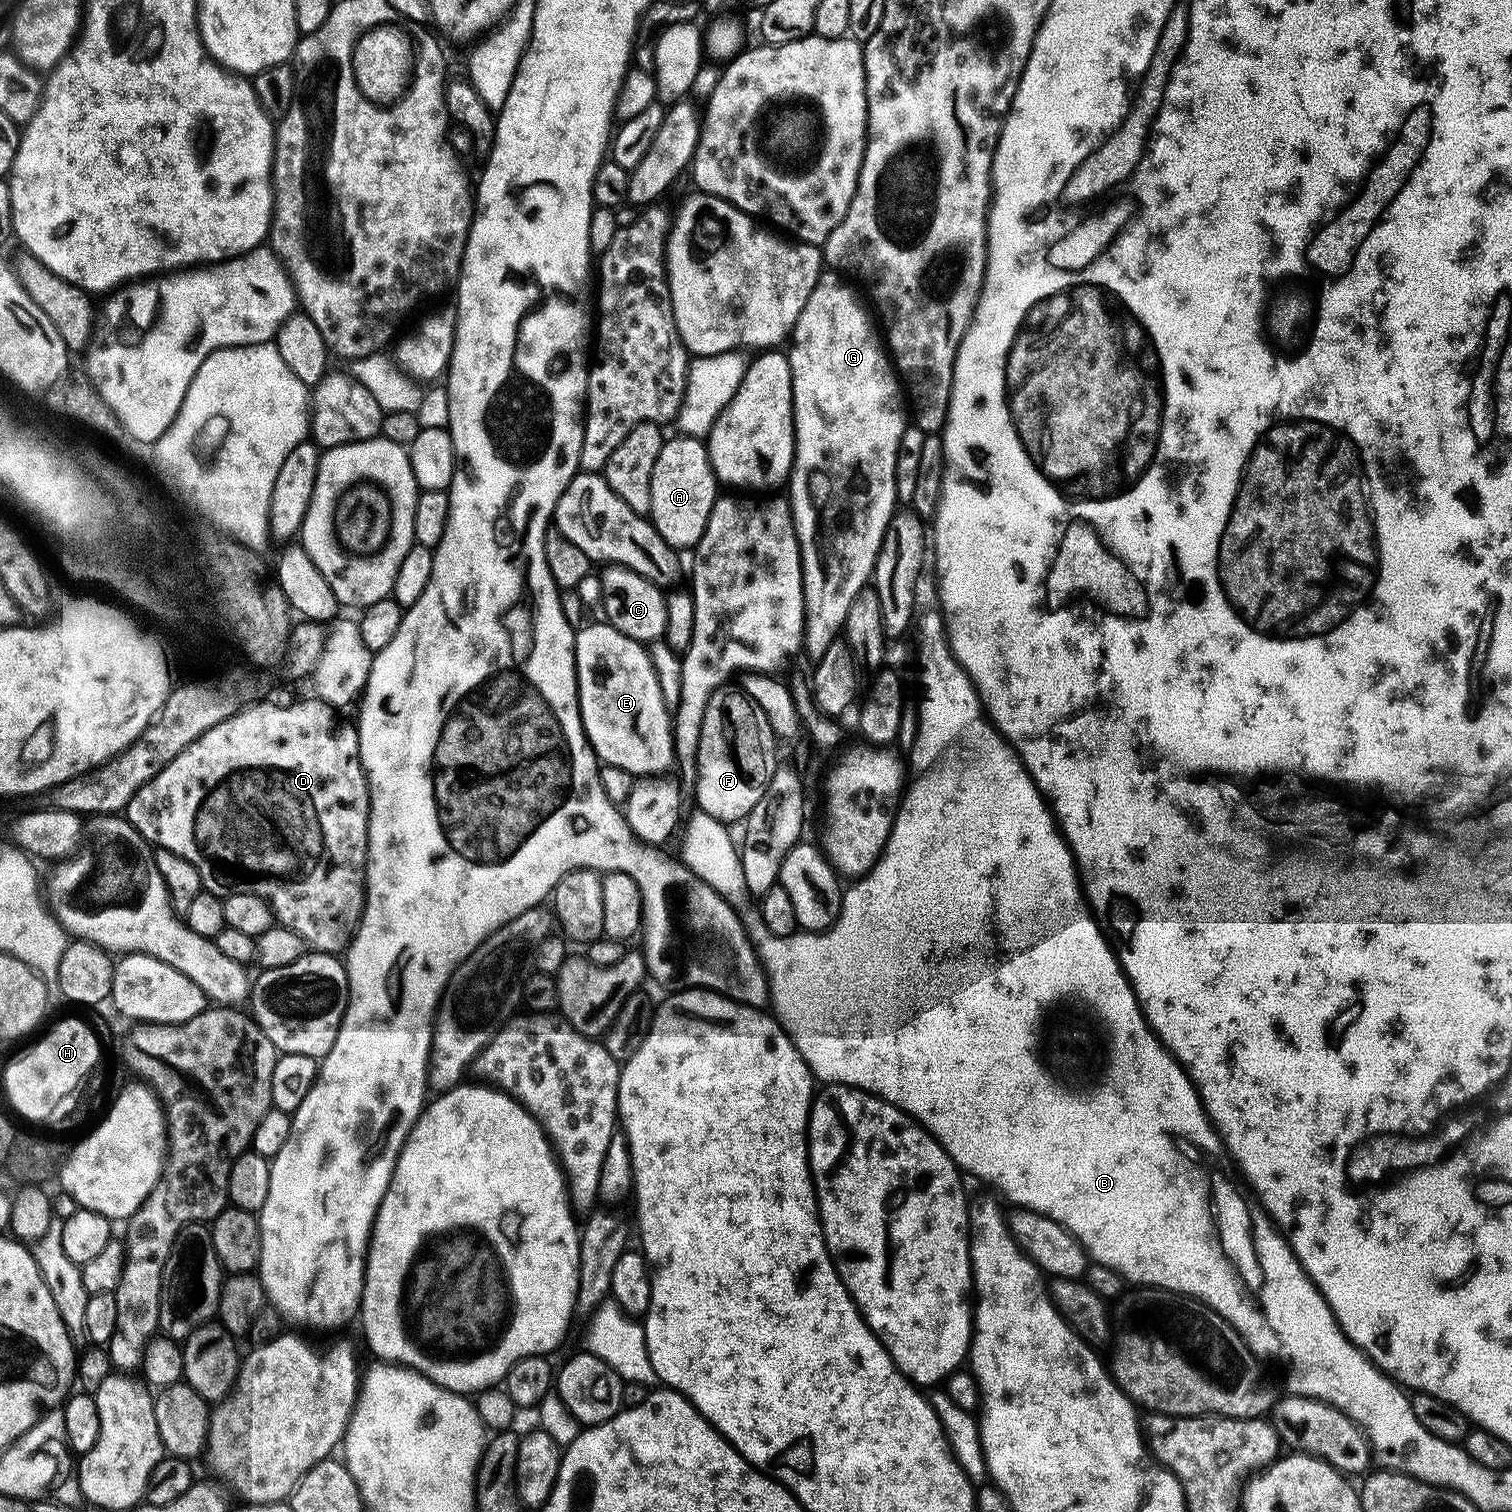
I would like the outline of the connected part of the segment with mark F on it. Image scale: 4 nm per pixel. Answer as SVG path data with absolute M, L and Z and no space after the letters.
M725 686L715 692L706 706L706 714L702 718L702 734L696 751L696 799L699 811L710 814L715 820L733 822L749 809L752 809L771 782L776 760L778 739L772 732L770 722L759 705L744 692L735 692L732 686Z

